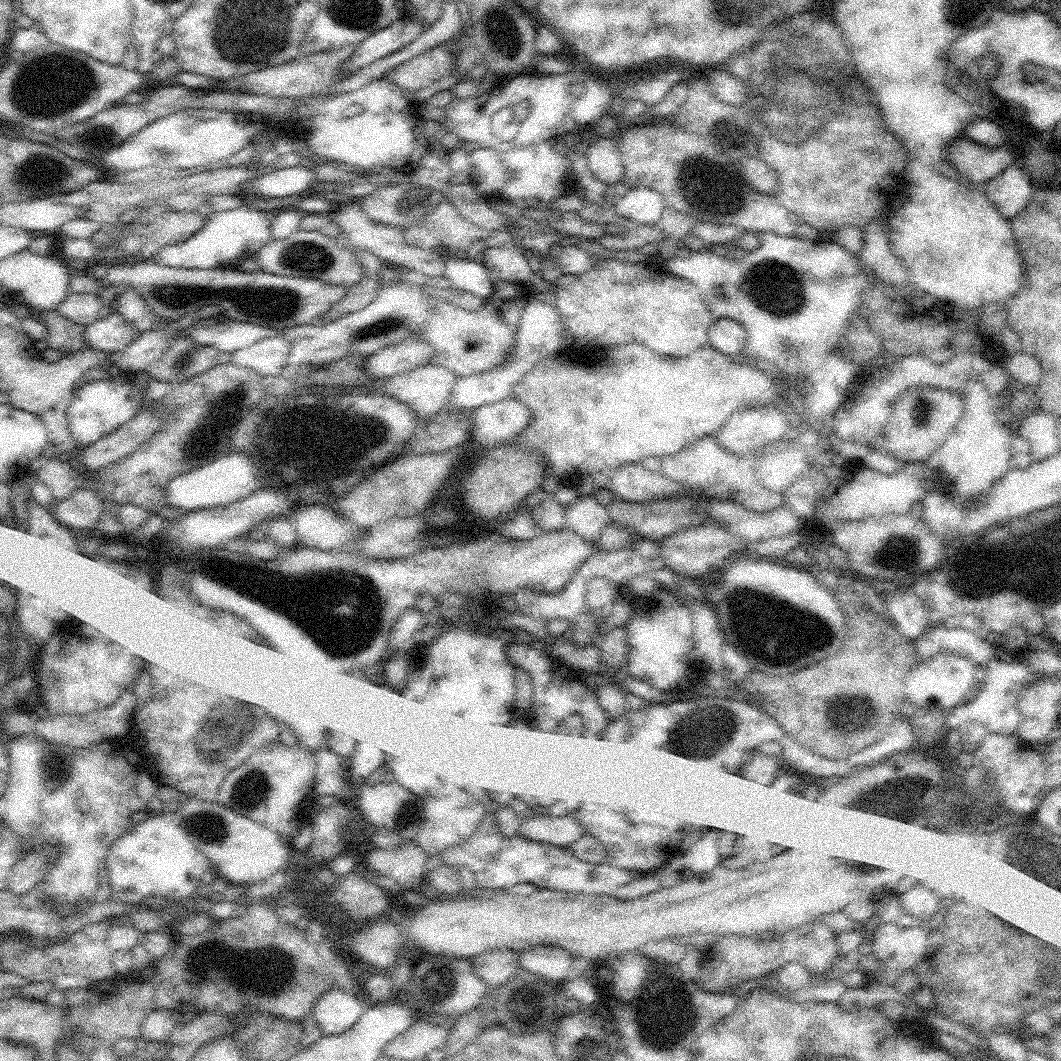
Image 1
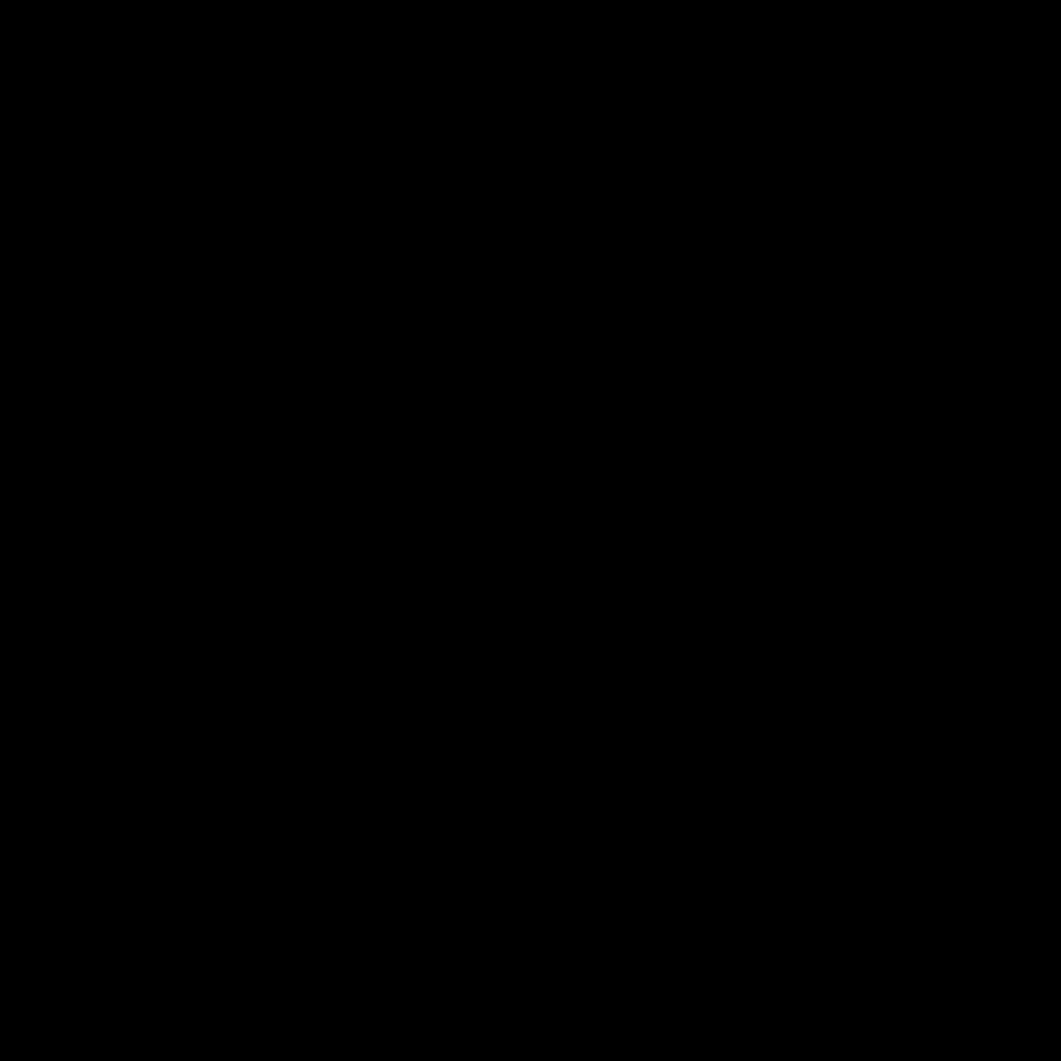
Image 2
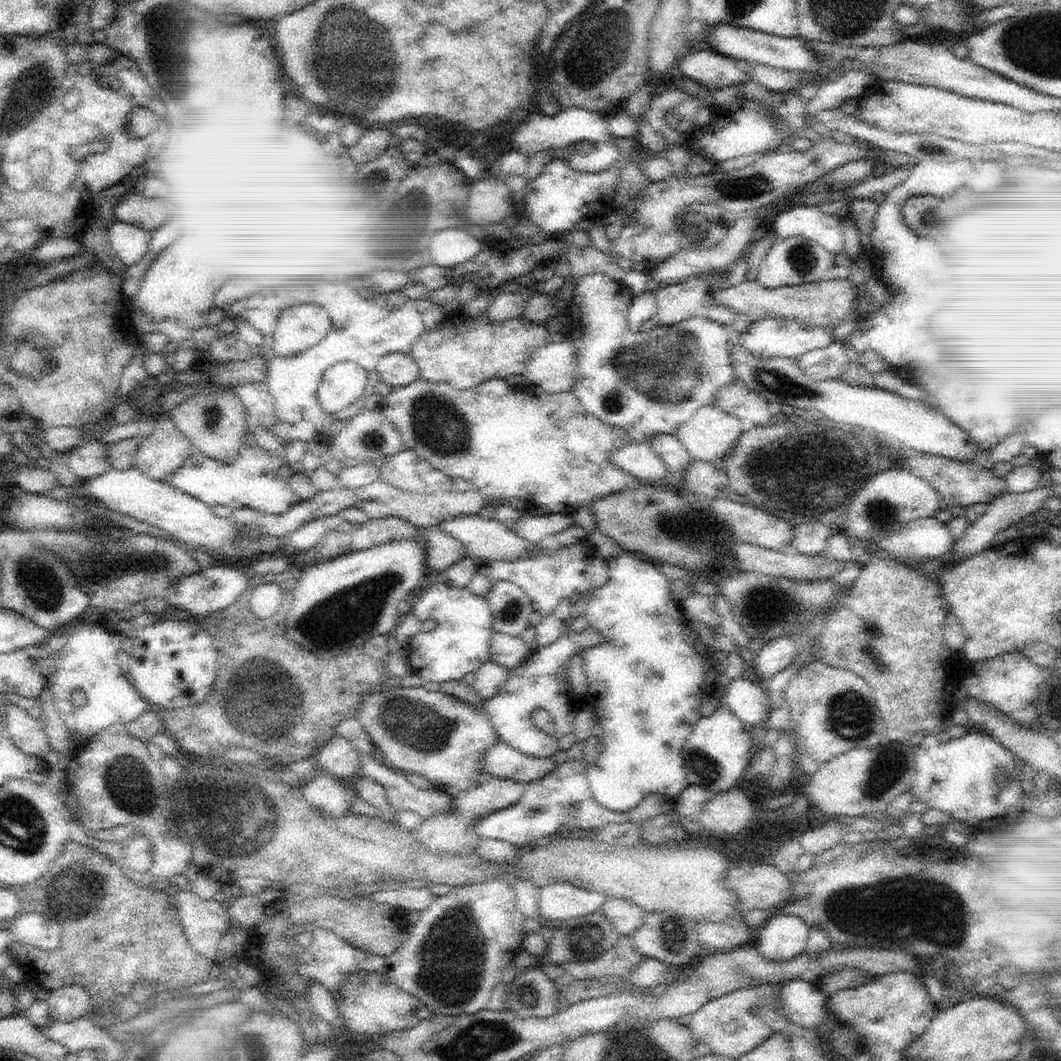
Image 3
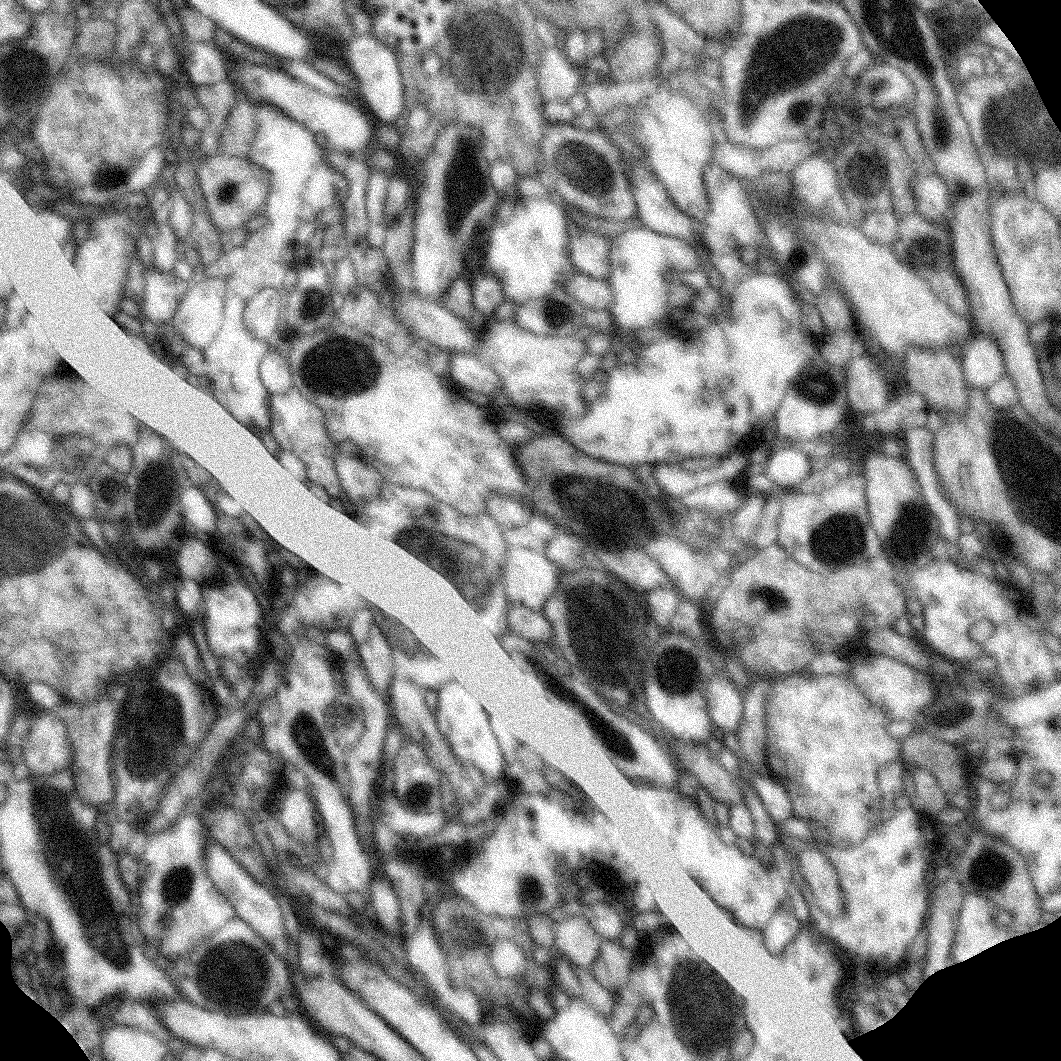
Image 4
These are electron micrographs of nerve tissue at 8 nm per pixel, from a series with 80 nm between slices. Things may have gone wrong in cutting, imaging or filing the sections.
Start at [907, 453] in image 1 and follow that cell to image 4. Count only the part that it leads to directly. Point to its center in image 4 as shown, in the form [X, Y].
[237, 195]

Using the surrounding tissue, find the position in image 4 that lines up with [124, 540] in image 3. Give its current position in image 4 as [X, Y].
[293, 41]

